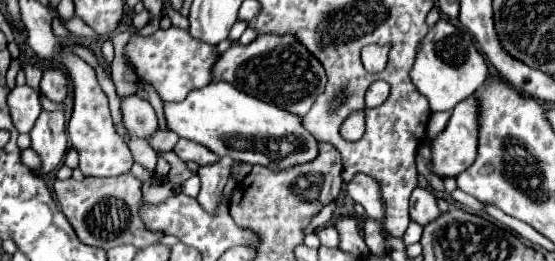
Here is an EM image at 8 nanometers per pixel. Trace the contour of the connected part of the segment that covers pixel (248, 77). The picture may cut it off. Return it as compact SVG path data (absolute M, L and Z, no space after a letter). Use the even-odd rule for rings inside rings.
M259 34L247 46L235 42L227 52L223 52L219 56L217 68L213 70L213 76L215 76L215 80L225 80L225 82L233 84L235 88L239 88L241 92L245 92L249 96L255 96L255 98L259 98L263 102L275 104L277 108L293 112L293 114L297 114L301 118L311 110L315 98L327 86L327 74L325 74L323 64L299 42L299 38L295 34Z

